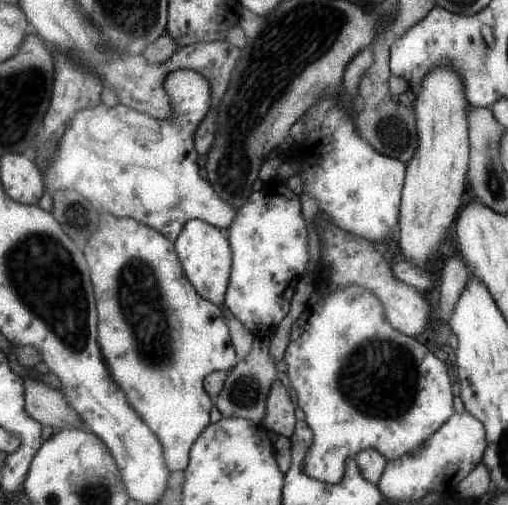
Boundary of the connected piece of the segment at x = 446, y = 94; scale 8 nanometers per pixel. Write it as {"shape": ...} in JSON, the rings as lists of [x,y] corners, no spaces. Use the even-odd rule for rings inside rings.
{"shape":[[[450,63],[438,67],[422,83],[422,91],[412,103],[417,115],[417,129],[421,137],[418,151],[409,163],[406,191],[402,191],[399,245],[405,260],[418,267],[429,267],[428,259],[438,251],[440,241],[452,225],[462,193],[466,189],[468,157],[472,144],[468,143],[469,98],[465,80]]]}

